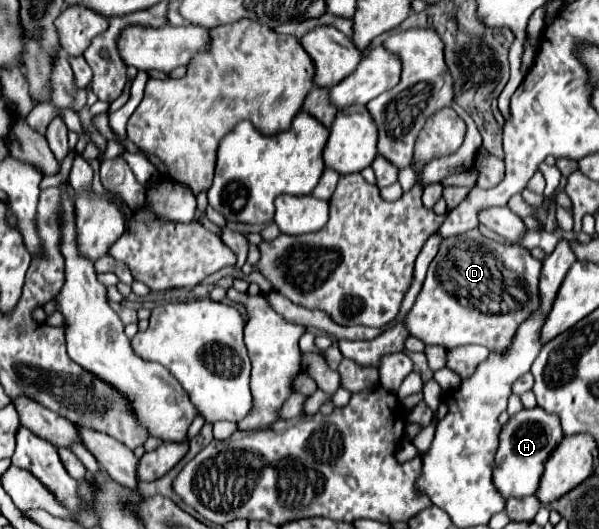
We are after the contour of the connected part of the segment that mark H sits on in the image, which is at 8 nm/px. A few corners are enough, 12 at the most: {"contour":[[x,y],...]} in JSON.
{"contour":[[523,409],[501,431],[493,483],[505,499],[535,495],[559,417]]}

